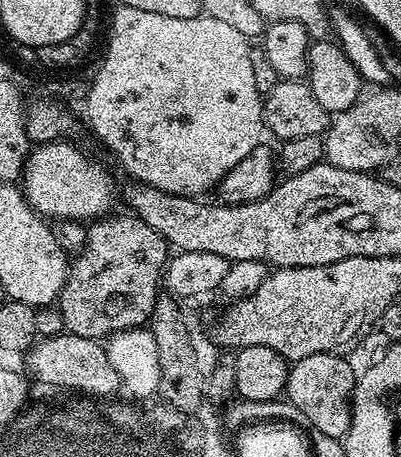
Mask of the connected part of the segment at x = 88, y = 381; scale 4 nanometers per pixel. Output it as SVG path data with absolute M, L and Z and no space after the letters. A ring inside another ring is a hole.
M65 331L55 337L43 337L34 342L24 361L34 372L35 382L43 381L58 389L71 389L74 393L87 393L85 396L90 399L110 399L119 392L116 371L112 371L112 363L108 363L105 348L93 337L81 337Z

